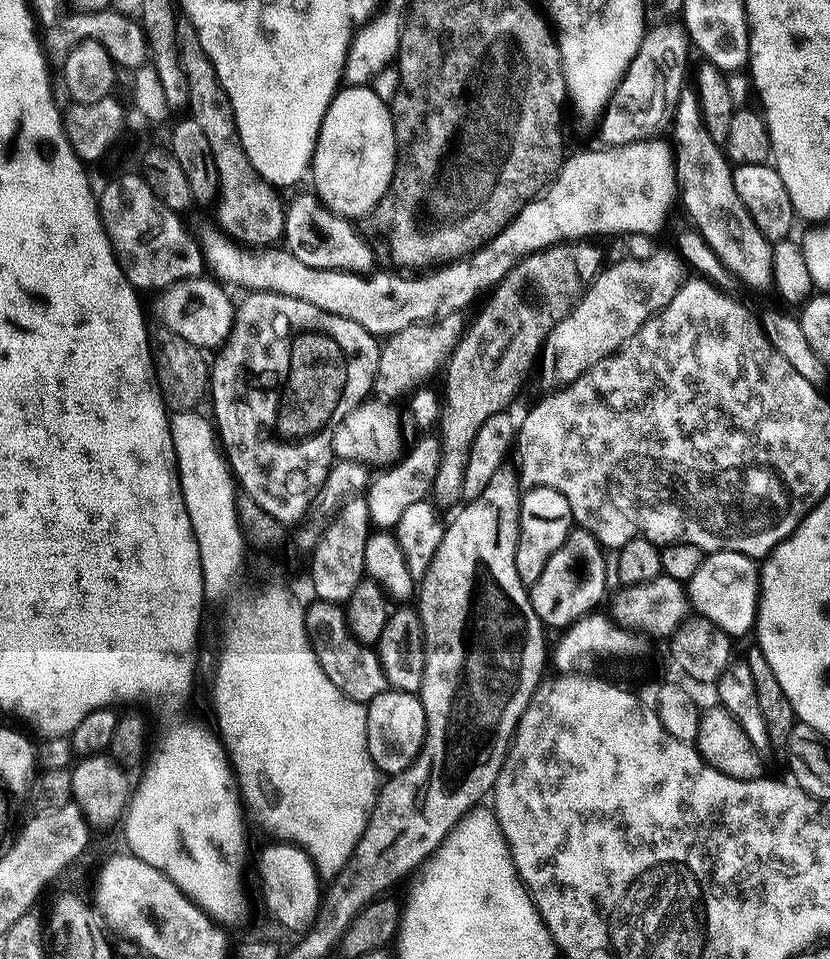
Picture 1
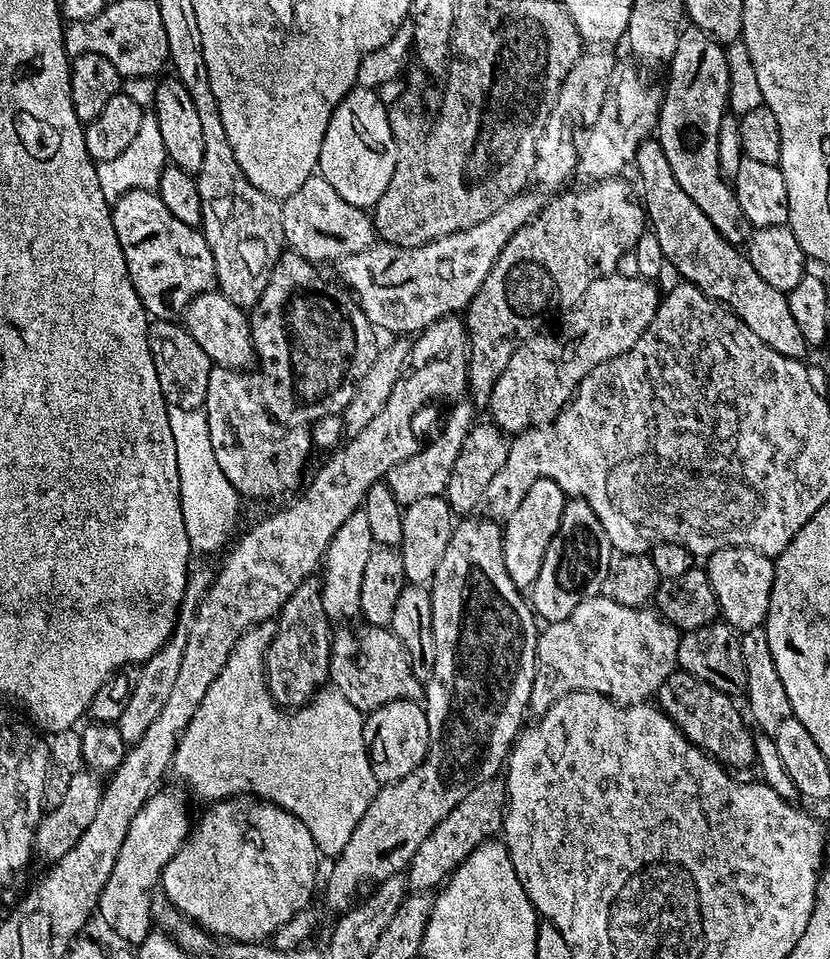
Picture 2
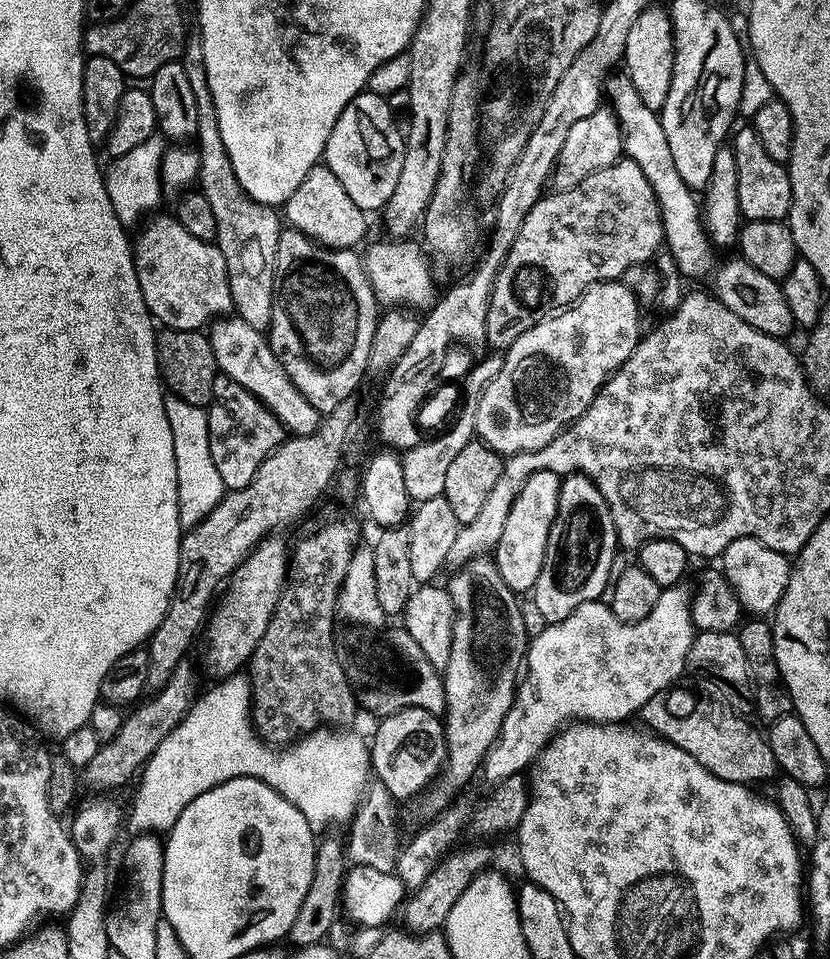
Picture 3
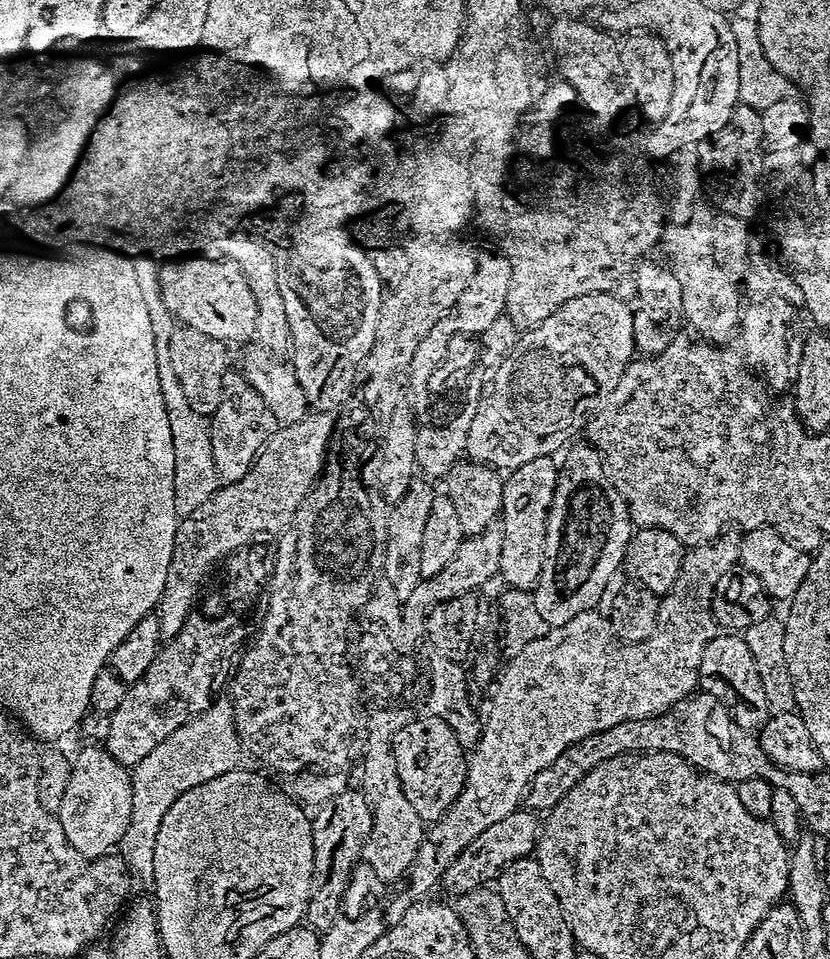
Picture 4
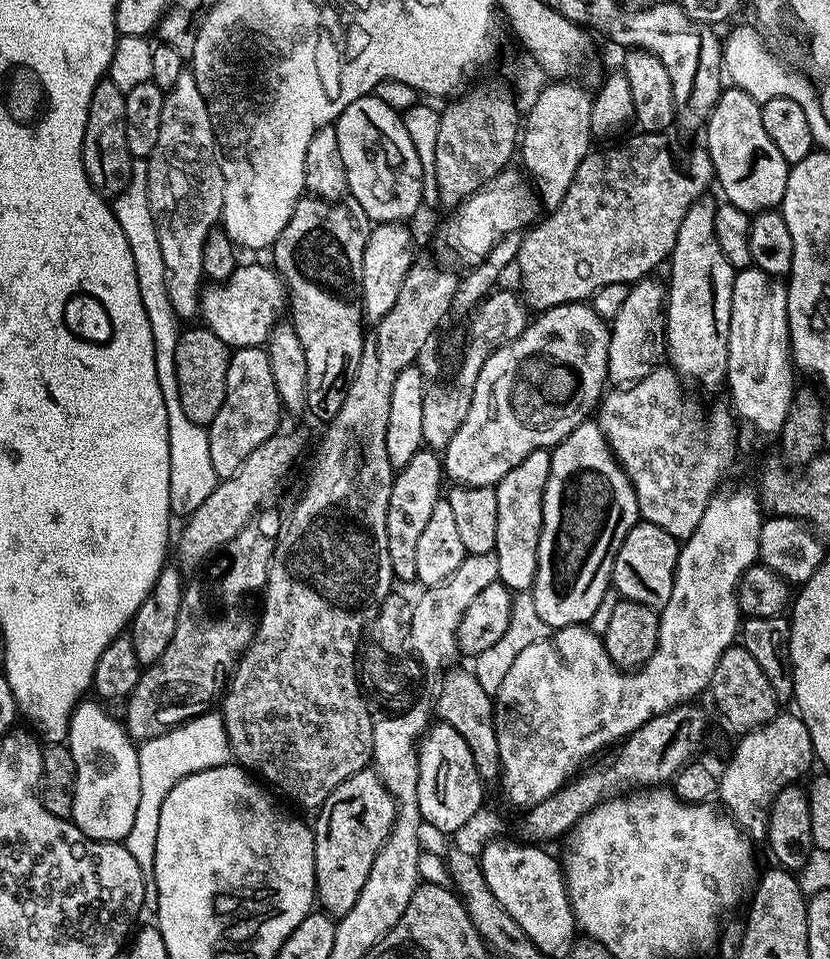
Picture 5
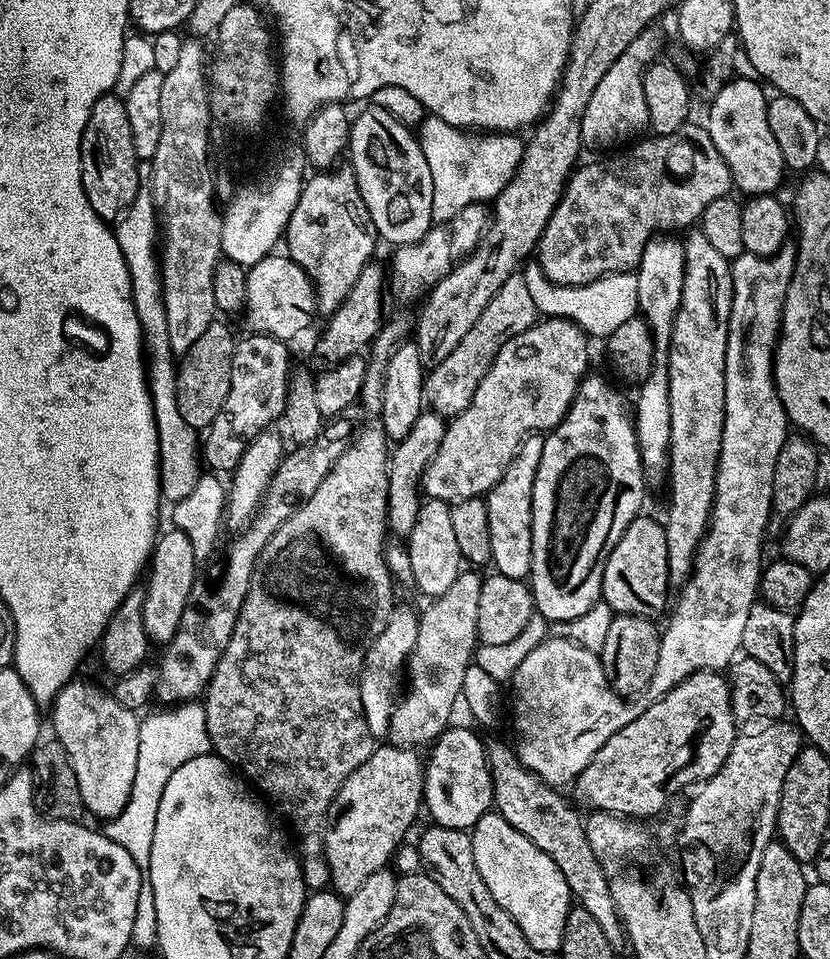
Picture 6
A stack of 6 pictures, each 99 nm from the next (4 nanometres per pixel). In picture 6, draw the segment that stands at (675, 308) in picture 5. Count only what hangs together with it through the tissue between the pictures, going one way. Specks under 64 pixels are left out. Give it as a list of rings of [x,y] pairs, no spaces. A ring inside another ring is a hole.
[[[699,230],[688,234],[684,244],[684,293],[668,351],[670,446],[666,473],[672,489],[668,492],[668,520],[664,524],[664,533],[668,578],[676,586],[683,585],[691,575],[696,549],[700,547],[712,518],[716,467],[726,418],[726,342],[732,305],[729,260],[706,242],[706,234]]]

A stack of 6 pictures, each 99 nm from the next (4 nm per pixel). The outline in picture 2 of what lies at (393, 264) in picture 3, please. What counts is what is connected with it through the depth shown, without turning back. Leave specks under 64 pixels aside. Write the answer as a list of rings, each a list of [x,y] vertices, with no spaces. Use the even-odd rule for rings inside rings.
[[[528,195],[512,196],[501,208],[494,210],[494,214],[486,218],[486,222],[478,222],[478,226],[470,226],[461,232],[432,240],[429,244],[417,248],[399,248],[393,244],[374,242],[366,250],[344,257],[339,265],[340,272],[344,275],[343,283],[360,303],[360,308],[372,323],[373,329],[385,328],[388,332],[396,332],[392,334],[419,334],[444,316],[463,313],[474,294],[478,294],[482,282],[486,282],[486,274],[490,274],[506,242],[510,242],[514,233],[540,211],[542,200]]]

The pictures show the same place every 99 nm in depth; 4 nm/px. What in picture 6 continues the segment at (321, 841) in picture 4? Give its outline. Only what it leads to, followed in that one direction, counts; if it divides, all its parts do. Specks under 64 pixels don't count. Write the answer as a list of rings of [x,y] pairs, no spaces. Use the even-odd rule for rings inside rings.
[[[391,742],[381,743],[346,778],[344,785],[338,790],[328,807],[328,815],[322,825],[324,832],[324,852],[322,858],[330,866],[332,875],[331,887],[339,895],[347,898],[355,894],[371,875],[381,871],[387,860],[396,852],[396,847],[404,840],[404,835],[412,828],[416,815],[422,812],[424,804],[424,770],[422,760],[416,757],[417,753],[410,748],[398,748]]]

